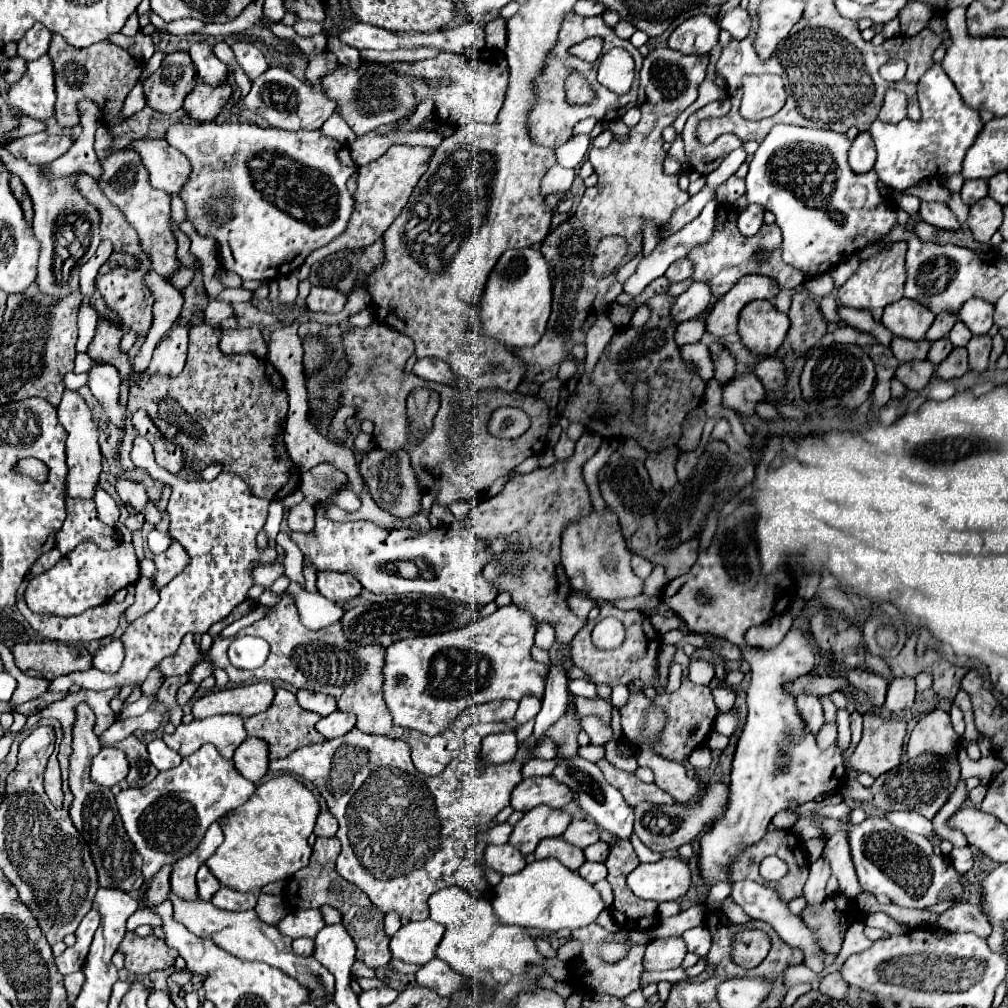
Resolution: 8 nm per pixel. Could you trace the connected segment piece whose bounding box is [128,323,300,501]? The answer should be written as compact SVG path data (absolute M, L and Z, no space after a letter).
M192 325L190 327L190 343L188 343L188 359L182 375L178 377L148 377L142 379L140 387L130 387L128 407L144 409L158 431L174 445L182 447L184 467L192 467L194 471L202 471L212 463L220 463L222 471L238 475L256 497L264 499L282 499L300 487L298 469L292 465L288 457L276 459L272 449L274 437L278 433L280 419L288 413L288 393L284 389L284 381L274 365L266 359L258 359L254 355L224 355L218 349L220 331L210 325Z

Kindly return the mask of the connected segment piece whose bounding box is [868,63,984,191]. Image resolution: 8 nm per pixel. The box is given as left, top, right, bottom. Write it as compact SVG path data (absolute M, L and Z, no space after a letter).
M934 63L920 77L918 101L922 109L922 119L918 123L900 121L892 125L876 119L868 129L878 151L874 171L886 187L896 191L906 191L908 187L920 183L926 177L958 173L966 149L974 143L976 135L980 133L980 127L984 127L978 117L978 111L962 101L960 93L946 77L940 63Z

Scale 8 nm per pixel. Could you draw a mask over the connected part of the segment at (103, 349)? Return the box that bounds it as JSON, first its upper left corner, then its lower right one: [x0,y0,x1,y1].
[88,319,132,377]

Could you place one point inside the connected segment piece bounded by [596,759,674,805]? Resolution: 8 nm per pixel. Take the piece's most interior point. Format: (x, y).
(634, 791)

